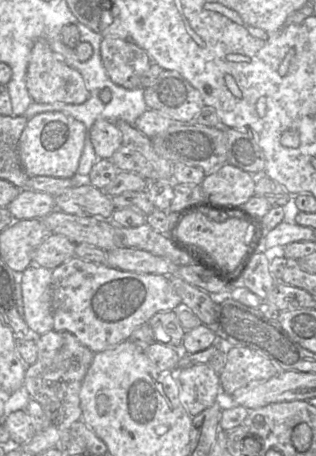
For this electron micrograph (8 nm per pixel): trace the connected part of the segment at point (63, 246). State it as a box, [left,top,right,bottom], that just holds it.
[32,234,75,269]

